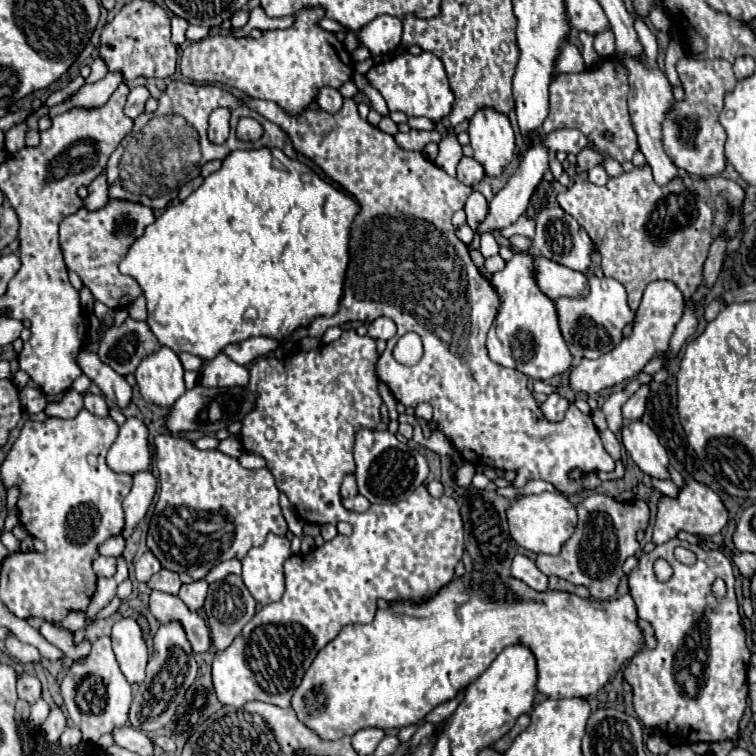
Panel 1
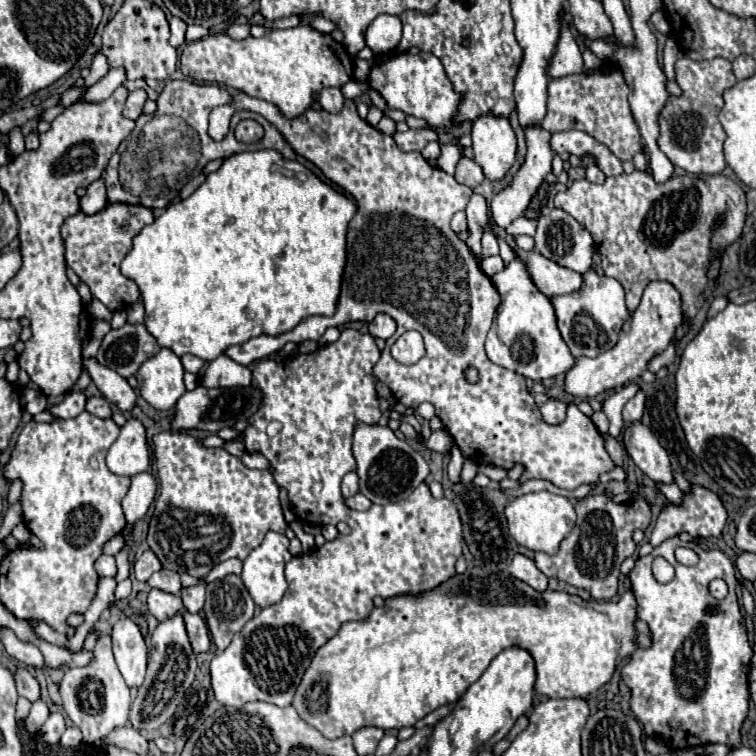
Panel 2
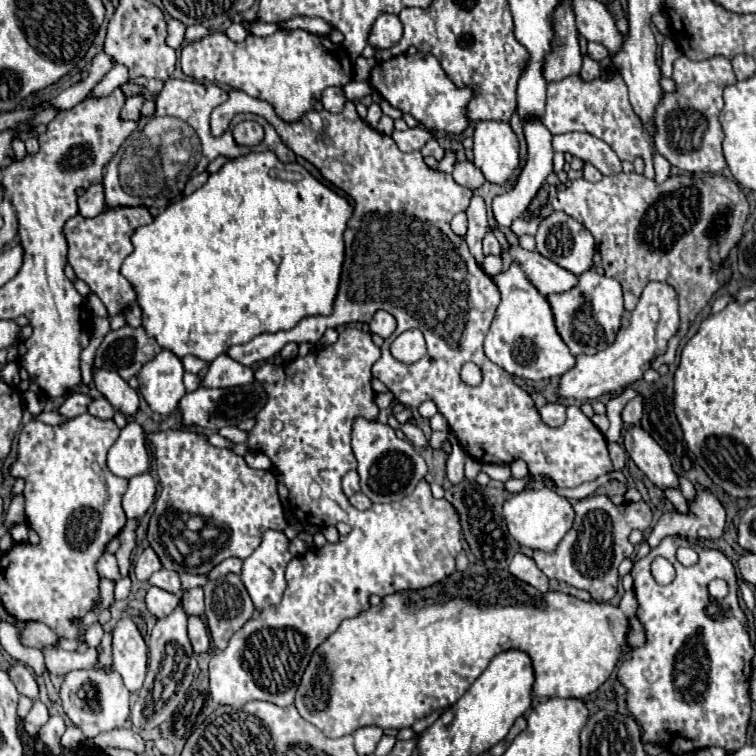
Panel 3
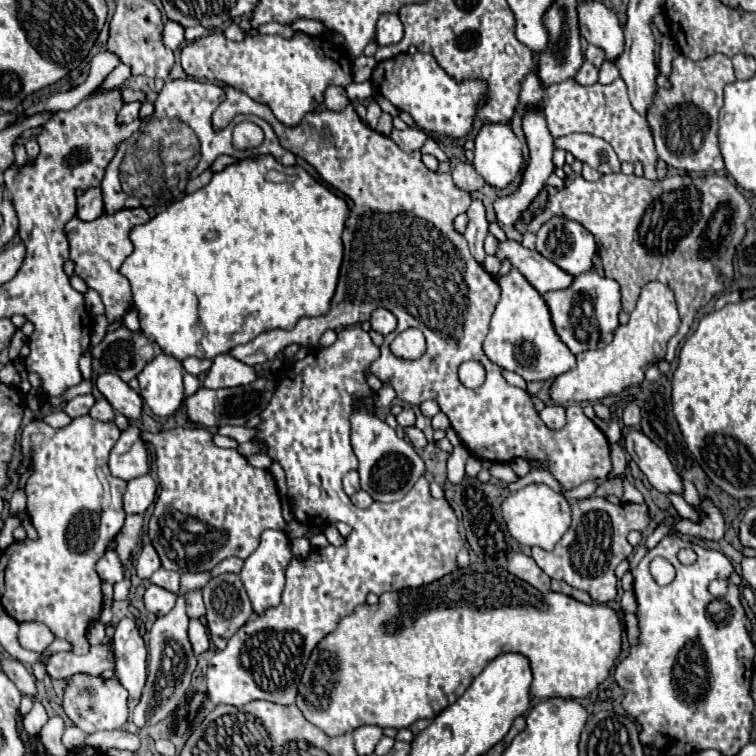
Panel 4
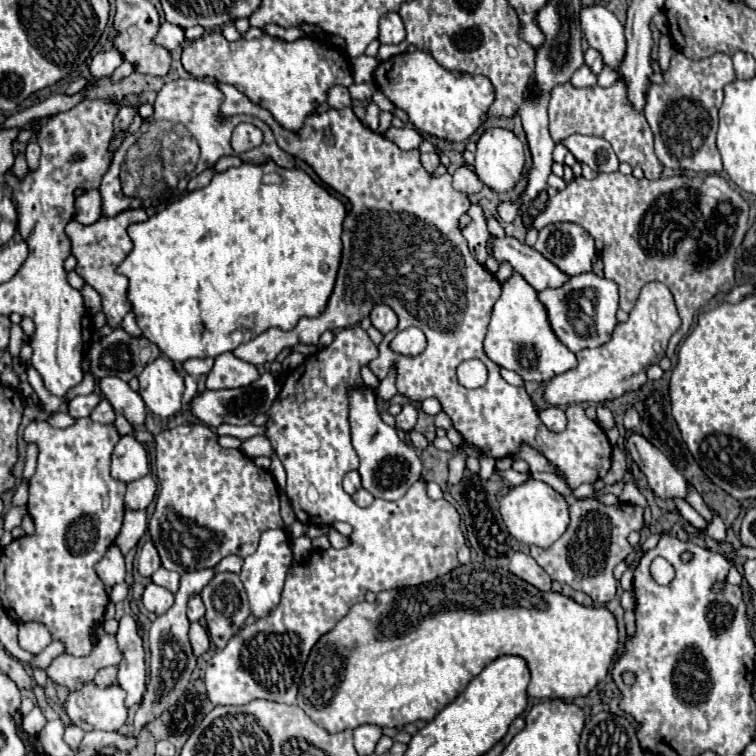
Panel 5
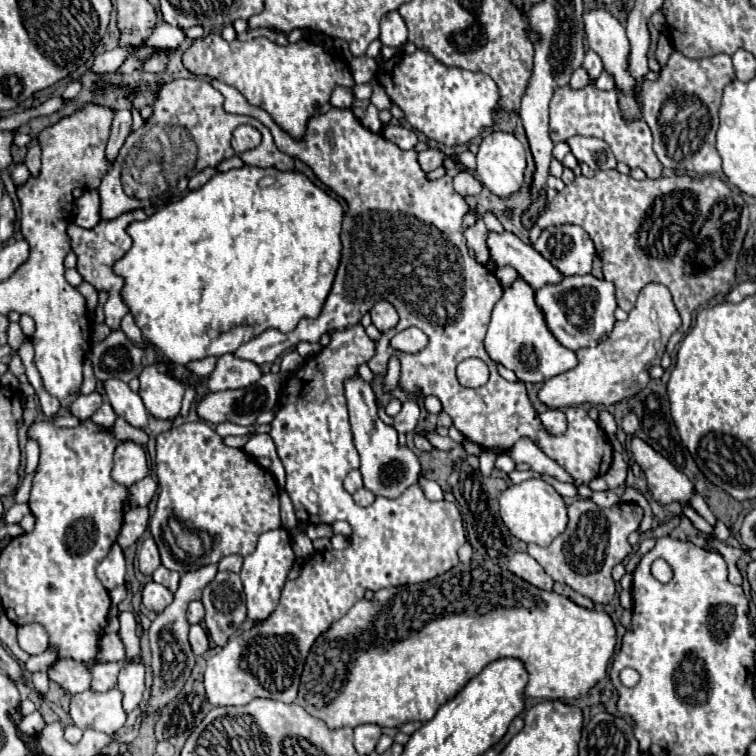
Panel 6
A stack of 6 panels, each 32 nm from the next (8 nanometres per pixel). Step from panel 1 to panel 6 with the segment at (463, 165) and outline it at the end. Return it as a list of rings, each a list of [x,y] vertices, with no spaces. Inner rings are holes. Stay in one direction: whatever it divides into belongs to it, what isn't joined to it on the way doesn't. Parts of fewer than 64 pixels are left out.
[[[460,170],[454,176],[454,188],[462,196],[476,196],[476,194],[482,192],[482,184],[474,178],[474,174],[470,174],[466,170]]]

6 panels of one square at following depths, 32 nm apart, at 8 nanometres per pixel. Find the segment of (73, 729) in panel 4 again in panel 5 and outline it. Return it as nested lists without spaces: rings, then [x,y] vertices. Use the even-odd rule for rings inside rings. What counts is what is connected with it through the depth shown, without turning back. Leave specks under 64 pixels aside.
[[[68,726],[68,728],[66,728],[66,734],[64,734],[64,740],[66,740],[66,744],[70,744],[72,748],[76,748],[76,746],[80,744],[82,736],[84,736],[84,730],[82,730],[82,728],[78,728],[78,726]]]

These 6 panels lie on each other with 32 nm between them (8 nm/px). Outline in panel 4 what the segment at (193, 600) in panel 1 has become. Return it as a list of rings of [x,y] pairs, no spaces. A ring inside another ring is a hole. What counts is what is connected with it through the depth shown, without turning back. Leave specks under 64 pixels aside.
[[[190,592],[186,600],[188,616],[190,618],[202,618],[204,616],[204,602],[202,602],[202,592]]]

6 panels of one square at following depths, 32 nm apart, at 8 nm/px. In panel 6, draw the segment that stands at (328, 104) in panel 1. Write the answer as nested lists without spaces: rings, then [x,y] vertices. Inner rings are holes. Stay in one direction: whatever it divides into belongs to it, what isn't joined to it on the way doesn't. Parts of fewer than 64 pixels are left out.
[[[336,86],[330,98],[330,104],[334,108],[350,108],[354,102],[354,92],[352,88],[344,88],[344,86]]]

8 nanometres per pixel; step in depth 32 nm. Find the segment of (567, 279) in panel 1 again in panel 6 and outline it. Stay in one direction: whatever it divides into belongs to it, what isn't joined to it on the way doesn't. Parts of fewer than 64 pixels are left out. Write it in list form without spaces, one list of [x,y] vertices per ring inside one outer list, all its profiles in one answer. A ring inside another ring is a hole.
[[[488,230],[486,246],[490,250],[490,260],[496,264],[496,268],[512,266],[532,288],[556,284],[556,280],[562,280],[560,272],[556,272],[556,268],[552,268],[552,264],[544,256],[540,256],[530,244],[524,244],[516,234],[508,230]]]

